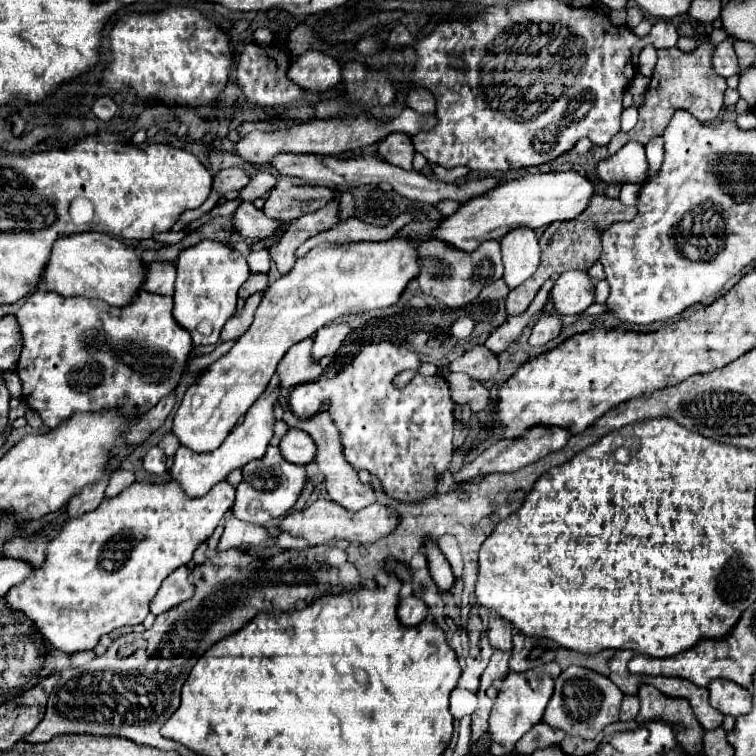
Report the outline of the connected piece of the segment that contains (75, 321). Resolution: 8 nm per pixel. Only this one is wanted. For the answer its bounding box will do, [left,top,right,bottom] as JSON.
[15,289,193,429]

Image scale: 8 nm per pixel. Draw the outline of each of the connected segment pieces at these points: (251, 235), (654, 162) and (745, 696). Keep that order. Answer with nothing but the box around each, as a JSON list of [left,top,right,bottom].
[[233,203,281,239],[646,136,664,175],[709,679,751,715]]

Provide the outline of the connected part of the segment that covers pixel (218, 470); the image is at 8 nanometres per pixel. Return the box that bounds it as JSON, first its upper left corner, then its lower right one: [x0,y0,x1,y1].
[167,393,279,497]

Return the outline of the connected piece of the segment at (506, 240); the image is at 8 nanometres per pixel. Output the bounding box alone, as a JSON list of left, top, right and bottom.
[501,229,539,289]

